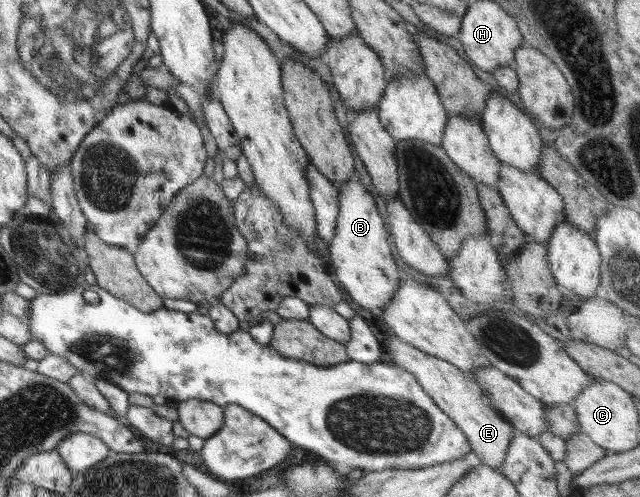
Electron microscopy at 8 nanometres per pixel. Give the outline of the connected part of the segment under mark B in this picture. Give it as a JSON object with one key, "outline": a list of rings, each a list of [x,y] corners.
{"outline":[[[357,176],[339,187],[339,192],[339,214],[329,246],[335,276],[361,308],[381,314],[381,310],[390,303],[390,298],[394,298],[400,281],[392,255],[391,236],[385,229],[375,200]]]}

